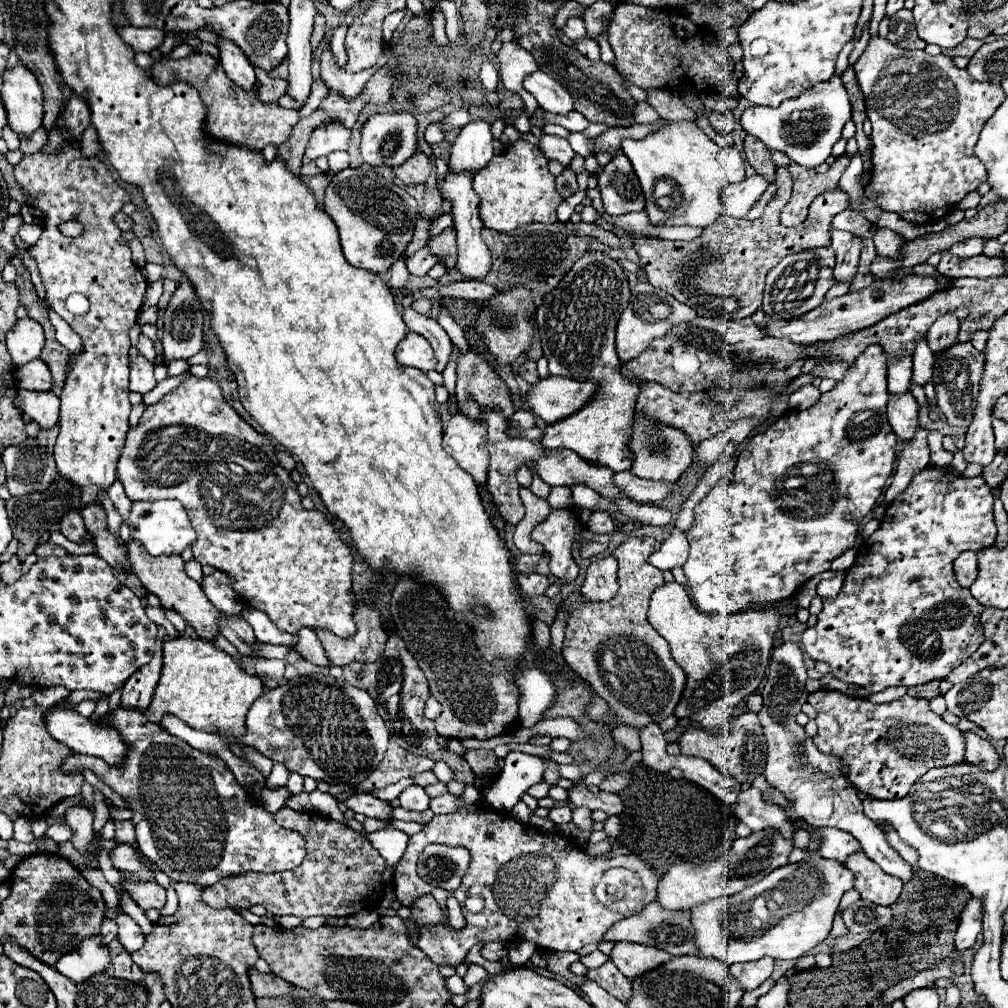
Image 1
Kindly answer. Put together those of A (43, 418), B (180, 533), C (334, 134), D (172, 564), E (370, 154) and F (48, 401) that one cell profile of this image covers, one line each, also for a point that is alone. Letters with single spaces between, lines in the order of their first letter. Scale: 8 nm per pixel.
A F
B
C
D
E

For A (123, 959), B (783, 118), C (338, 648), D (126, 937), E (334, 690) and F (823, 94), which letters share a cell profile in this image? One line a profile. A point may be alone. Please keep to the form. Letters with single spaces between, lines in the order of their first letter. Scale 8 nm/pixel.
A
B F
C
D
E

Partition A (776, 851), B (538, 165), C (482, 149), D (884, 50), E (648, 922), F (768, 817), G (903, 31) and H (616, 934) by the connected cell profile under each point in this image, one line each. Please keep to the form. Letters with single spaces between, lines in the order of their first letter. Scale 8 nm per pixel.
A
B
C
D
E H
F
G

